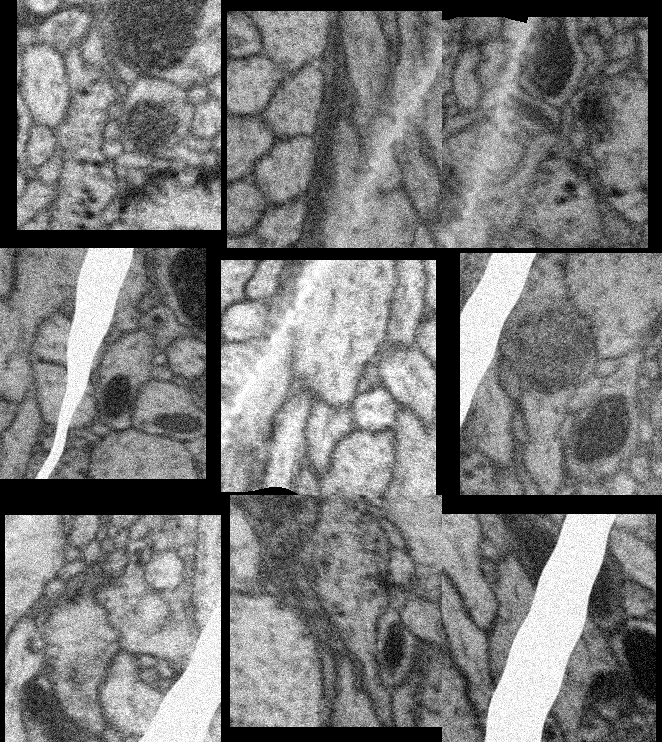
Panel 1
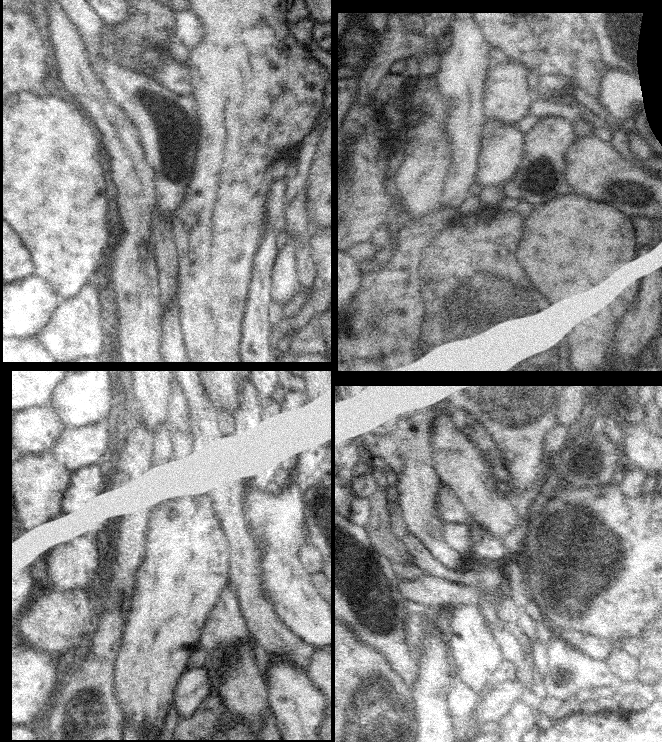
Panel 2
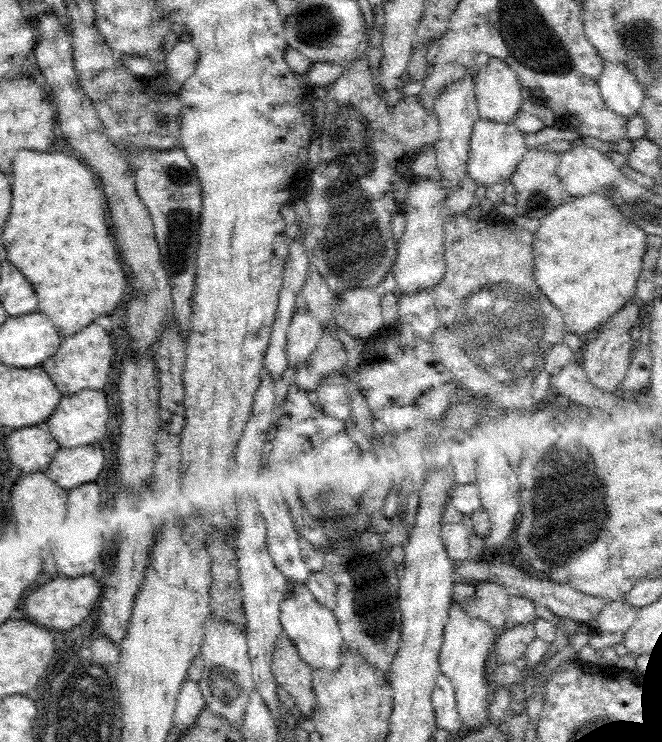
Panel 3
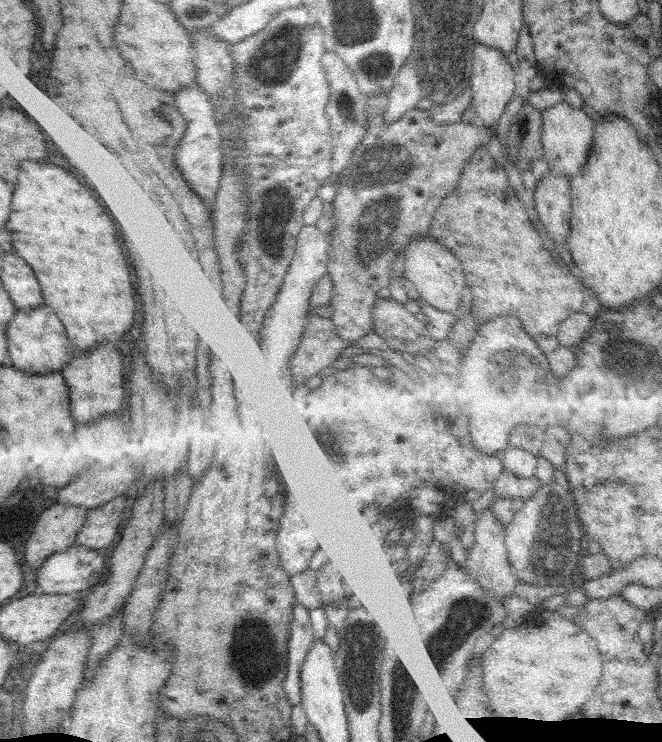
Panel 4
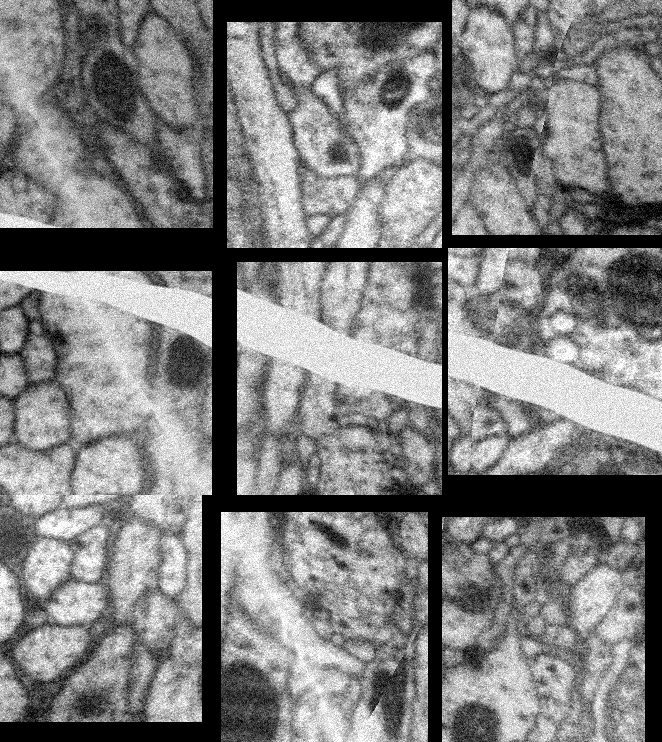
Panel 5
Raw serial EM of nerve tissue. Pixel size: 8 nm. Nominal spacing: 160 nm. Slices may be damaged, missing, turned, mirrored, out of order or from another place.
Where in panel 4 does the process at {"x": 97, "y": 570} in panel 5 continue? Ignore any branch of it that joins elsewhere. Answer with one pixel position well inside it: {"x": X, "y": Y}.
{"x": 99, "y": 531}

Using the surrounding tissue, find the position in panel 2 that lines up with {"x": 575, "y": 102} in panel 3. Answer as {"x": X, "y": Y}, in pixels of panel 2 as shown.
{"x": 580, "y": 86}

